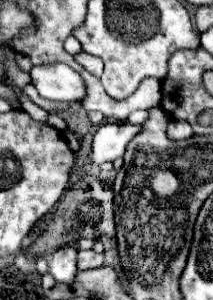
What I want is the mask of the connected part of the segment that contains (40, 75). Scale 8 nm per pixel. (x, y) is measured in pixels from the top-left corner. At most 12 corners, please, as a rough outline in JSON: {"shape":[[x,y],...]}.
{"shape":[[64,63],[30,71],[40,97],[80,101],[84,81]]}

